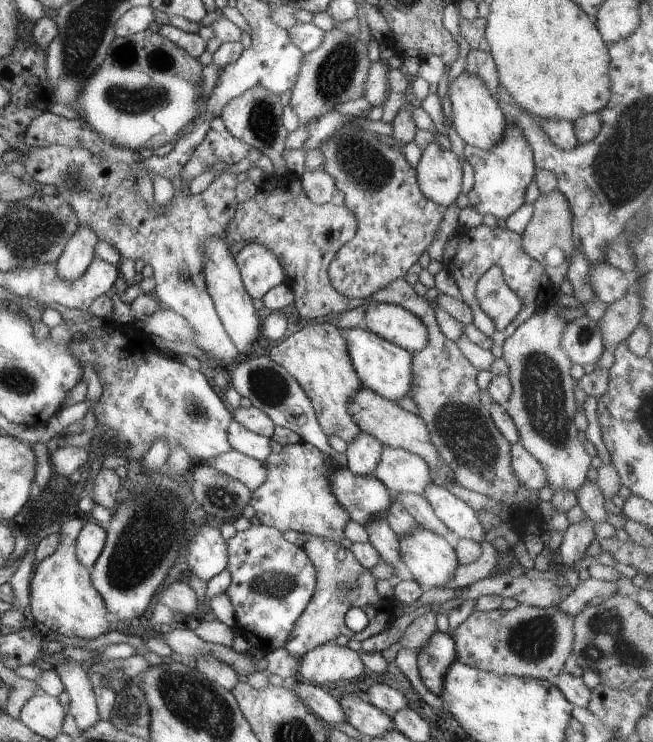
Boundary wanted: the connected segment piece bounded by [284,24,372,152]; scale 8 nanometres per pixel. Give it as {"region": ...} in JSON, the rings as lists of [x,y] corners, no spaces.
{"region":[[[336,24],[323,34],[321,47],[304,53],[301,71],[293,86],[290,106],[300,119],[299,128],[288,133],[285,140],[285,151],[305,146],[308,138],[307,124],[316,117],[322,117],[336,104],[344,104],[363,96],[365,82],[371,61],[368,59],[367,44],[358,39],[358,34],[348,35]]]}

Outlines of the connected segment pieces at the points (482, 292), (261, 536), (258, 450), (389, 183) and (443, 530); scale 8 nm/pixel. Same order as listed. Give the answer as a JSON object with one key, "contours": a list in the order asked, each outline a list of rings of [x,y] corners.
{"contours":[[[[490,268],[476,282],[476,298],[481,309],[494,323],[494,329],[504,330],[521,309],[518,295],[505,283],[502,269]]],[[[254,522],[251,527],[238,531],[227,540],[228,572],[231,574],[230,586],[225,590],[234,609],[234,620],[241,634],[252,647],[269,653],[282,649],[294,631],[296,621],[304,612],[306,605],[313,597],[317,570],[308,558],[303,547],[292,544],[285,539],[283,532],[277,528]]],[[[234,420],[228,425],[227,439],[232,449],[253,459],[265,461],[272,454],[272,442],[269,438],[249,431]]],[[[346,116],[349,117],[345,125],[319,148],[324,155],[321,167],[334,179],[337,190],[344,194],[344,206],[356,217],[357,231],[354,238],[338,250],[329,264],[328,274],[332,286],[342,295],[350,298],[370,298],[391,282],[404,279],[408,270],[437,238],[447,207],[424,196],[417,181],[417,170],[408,163],[400,148],[390,147],[380,140],[376,133],[359,127],[357,118],[362,117]]],[[[396,493],[399,501],[408,509],[420,527],[431,530],[441,537],[448,534],[449,528],[440,520],[430,503],[421,494]]]]}

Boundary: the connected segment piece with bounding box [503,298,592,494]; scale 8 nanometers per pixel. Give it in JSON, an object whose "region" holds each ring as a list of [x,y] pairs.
{"region":[[[556,298],[542,311],[522,323],[503,345],[503,358],[508,365],[507,377],[513,386],[505,404],[519,432],[519,442],[544,467],[547,487],[556,491],[577,490],[586,482],[592,457],[578,440],[574,413],[581,407],[574,399],[576,380],[570,373],[573,362],[561,347],[561,336],[568,322],[558,316]]]}

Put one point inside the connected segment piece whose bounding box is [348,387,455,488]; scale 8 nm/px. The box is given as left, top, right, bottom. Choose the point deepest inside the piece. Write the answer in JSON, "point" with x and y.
{"point":[394,427]}

